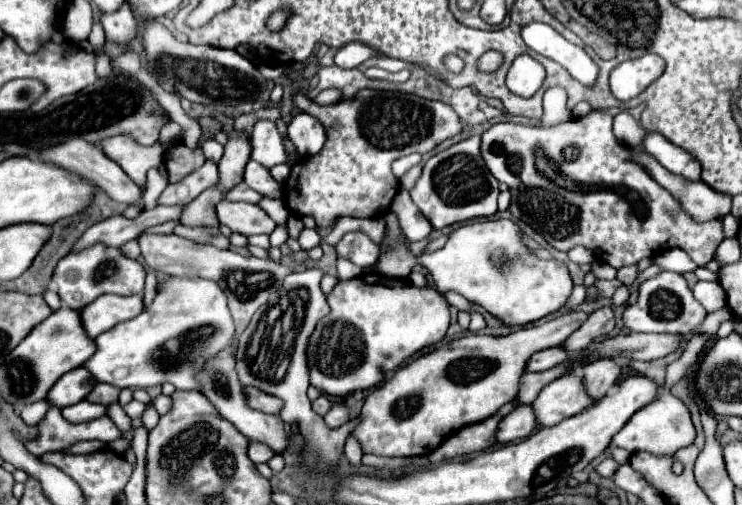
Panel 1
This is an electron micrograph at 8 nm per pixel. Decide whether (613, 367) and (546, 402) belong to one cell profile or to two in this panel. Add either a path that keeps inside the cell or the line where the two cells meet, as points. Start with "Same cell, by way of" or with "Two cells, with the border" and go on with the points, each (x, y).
Two cells, with the border (582, 373), (588, 394), (590, 396), (596, 397), (597, 399)

